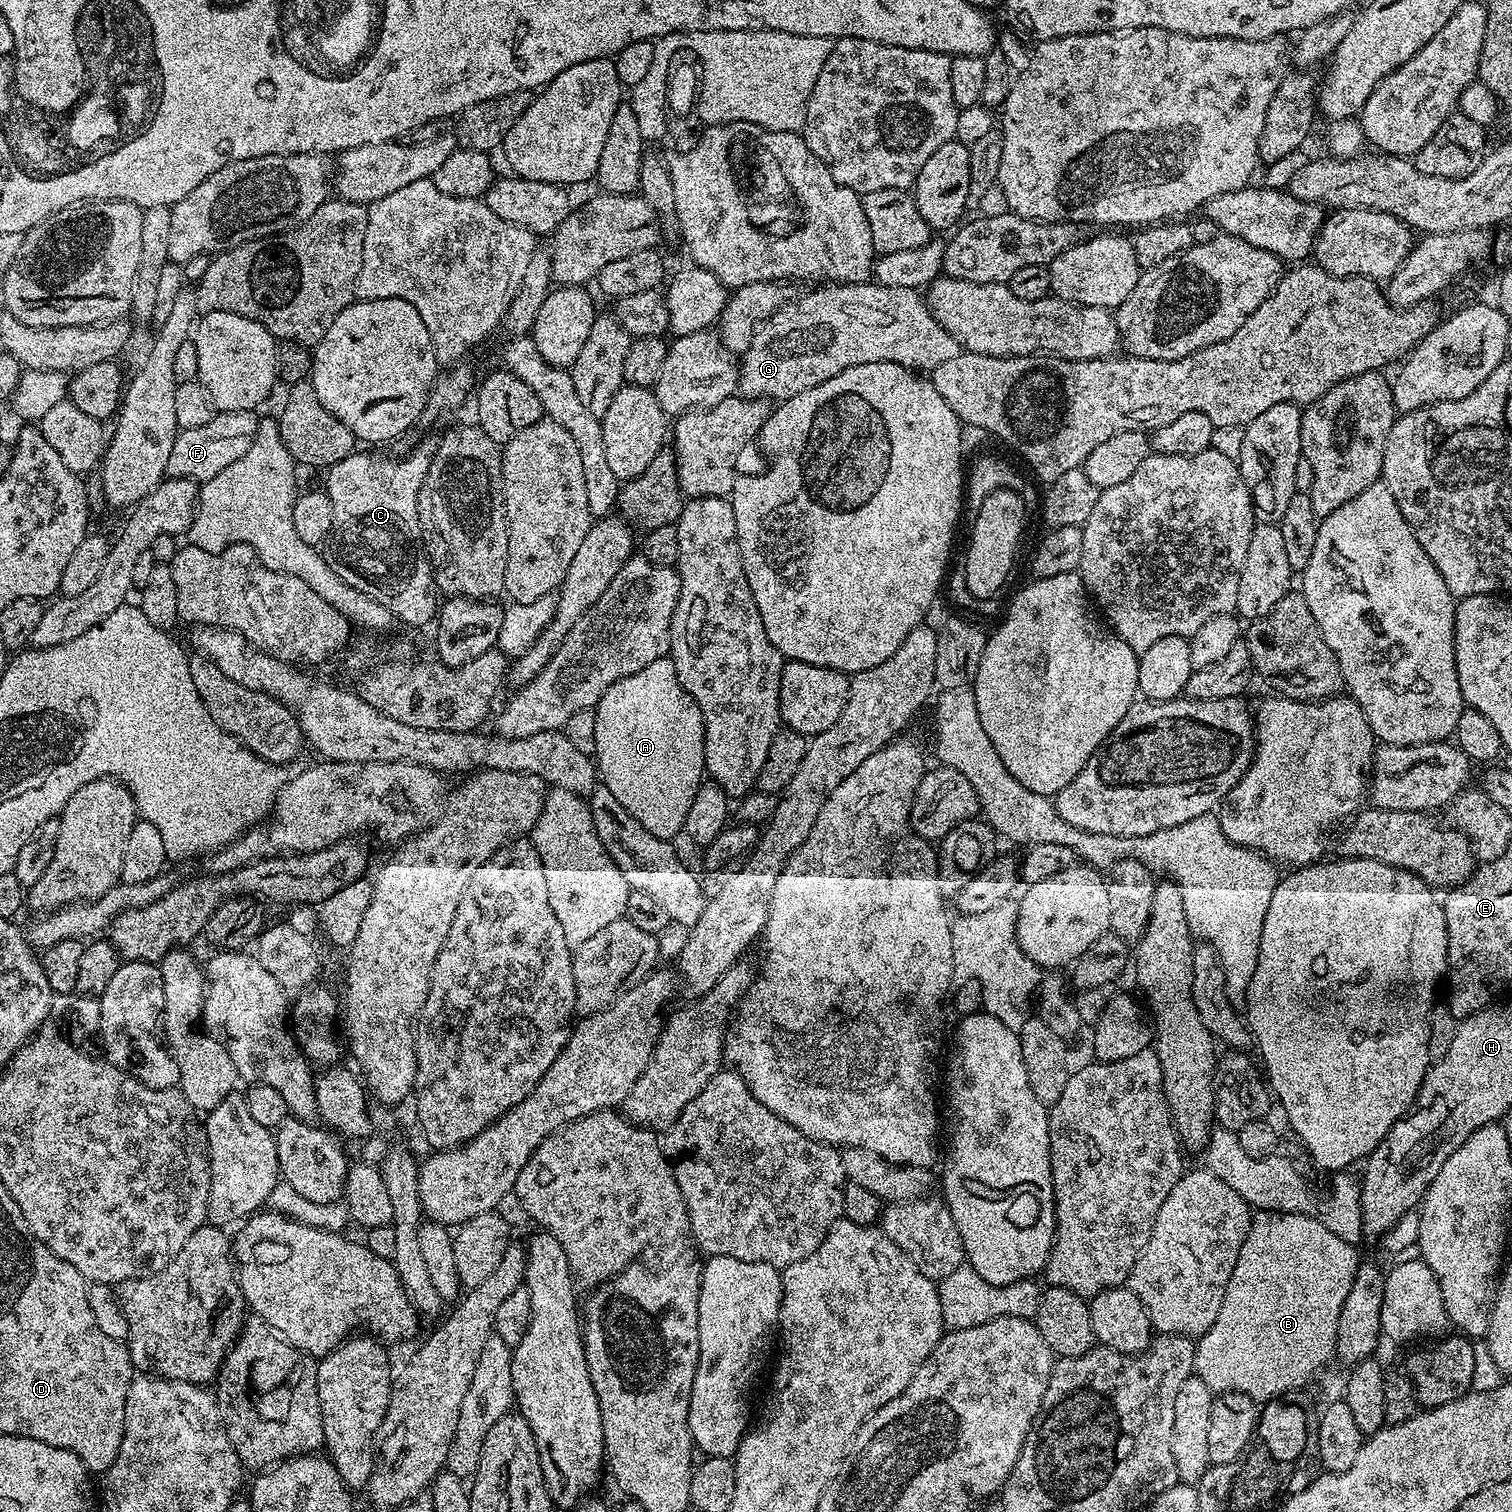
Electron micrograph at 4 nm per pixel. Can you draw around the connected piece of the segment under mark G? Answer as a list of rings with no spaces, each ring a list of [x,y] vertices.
[[[833,284],[816,288],[804,297],[793,298],[778,308],[773,316],[753,331],[750,346],[742,353],[739,365],[739,395],[749,401],[783,402],[802,390],[810,390],[842,370],[866,362],[894,362],[909,370],[931,370],[950,362],[960,353],[960,343],[940,325],[928,308],[927,299],[917,289],[866,284]]]

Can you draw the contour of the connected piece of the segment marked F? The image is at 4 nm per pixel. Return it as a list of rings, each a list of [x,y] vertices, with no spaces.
[[[234,410],[233,412],[217,412],[206,426],[198,426],[198,430],[179,430],[174,438],[174,450],[170,450],[170,462],[168,463],[167,475],[177,480],[195,480],[206,482],[230,462],[238,462],[246,450],[254,442],[254,434],[258,430],[260,420],[255,411]]]

